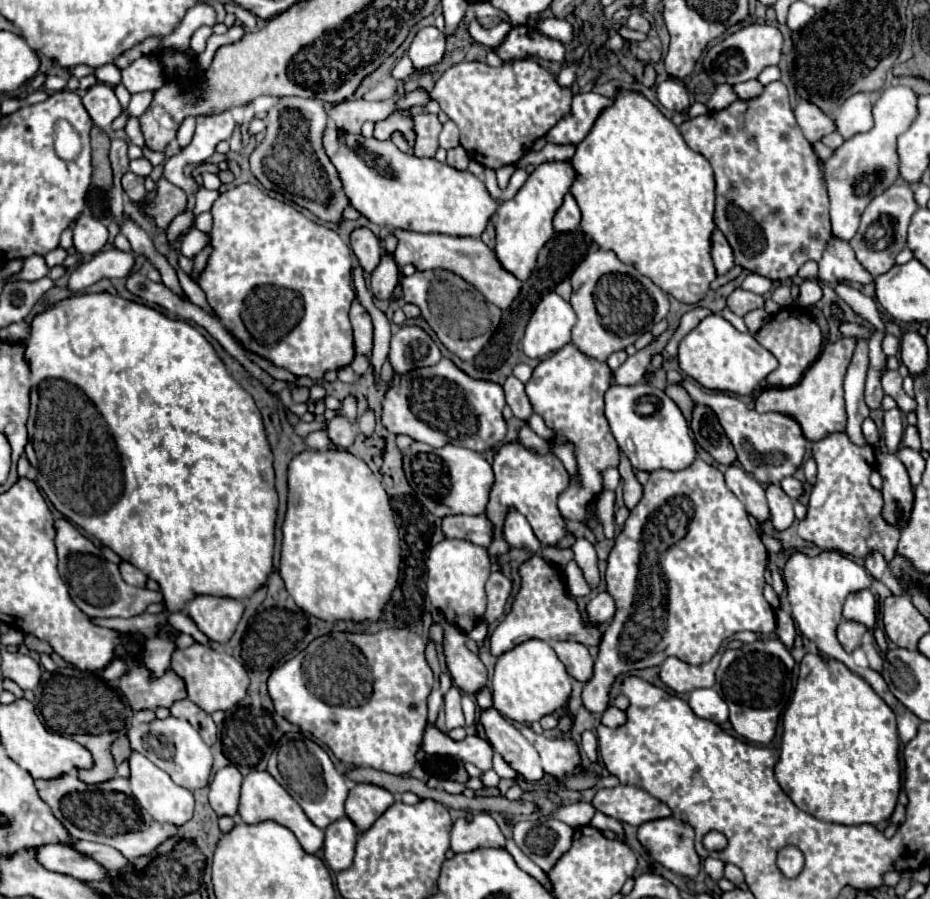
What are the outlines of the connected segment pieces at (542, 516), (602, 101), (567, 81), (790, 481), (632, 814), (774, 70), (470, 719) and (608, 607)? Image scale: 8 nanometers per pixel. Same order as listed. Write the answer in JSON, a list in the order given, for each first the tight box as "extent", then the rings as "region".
[{"extent":[485,442,569,558],"region":[[[511,442],[497,448],[493,458],[493,472],[495,472],[495,484],[485,510],[495,526],[495,542],[487,548],[491,558],[509,550],[509,544],[503,538],[503,518],[509,506],[515,506],[529,520],[535,536],[547,546],[557,544],[567,534],[565,520],[557,510],[557,496],[567,488],[569,474],[565,472],[561,460],[553,452],[537,456],[527,448],[523,448],[519,442]]]},{"extent":[545,94,613,144],"region":[[[577,94],[573,96],[571,110],[565,114],[545,136],[551,144],[579,144],[591,130],[595,118],[601,114],[603,108],[607,108],[613,102],[613,98],[605,98],[599,94]]]},{"extent":[557,66,575,88],"region":[[[565,66],[563,70],[561,70],[561,74],[559,74],[559,78],[557,78],[557,82],[559,82],[559,86],[561,88],[567,88],[567,86],[571,86],[573,82],[575,82],[575,66]]]},{"extent":[781,476,803,498],"region":[[[787,476],[787,478],[783,478],[783,482],[781,482],[781,488],[791,496],[791,498],[801,498],[803,496],[803,482],[799,482],[799,480],[795,480],[793,476]]]},{"extent":[593,784,673,826],"region":[[[623,784],[617,788],[597,790],[593,806],[599,812],[631,826],[641,826],[651,820],[673,816],[671,808],[661,800],[657,800],[655,796],[647,794],[637,786],[623,786]]]},{"extent":[759,66,781,86],"region":[[[769,66],[769,68],[765,68],[761,74],[759,74],[759,82],[763,84],[763,86],[767,86],[771,80],[775,82],[775,80],[779,80],[781,78],[781,72],[779,72],[779,68],[777,66]]]},{"extent":[463,694,477,726],"region":[[[463,694],[463,714],[465,714],[467,726],[473,726],[475,724],[475,712],[477,712],[477,706],[475,706],[473,698],[467,696],[467,694]]]},{"extent":[585,592,615,626],"region":[[[599,592],[595,598],[591,598],[587,602],[585,612],[587,612],[587,620],[593,626],[599,626],[599,624],[605,624],[605,622],[609,622],[613,618],[615,604],[611,602],[611,596],[607,592]]]}]

